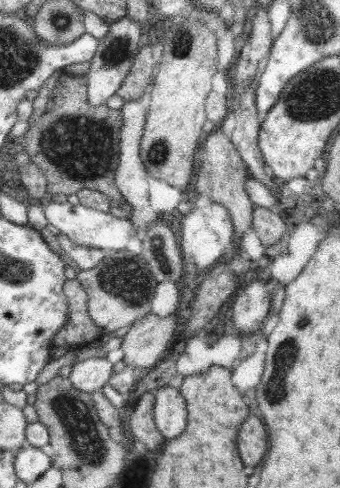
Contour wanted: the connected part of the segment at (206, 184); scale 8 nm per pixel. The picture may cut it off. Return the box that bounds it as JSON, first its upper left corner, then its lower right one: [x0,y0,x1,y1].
[191,126,255,240]

